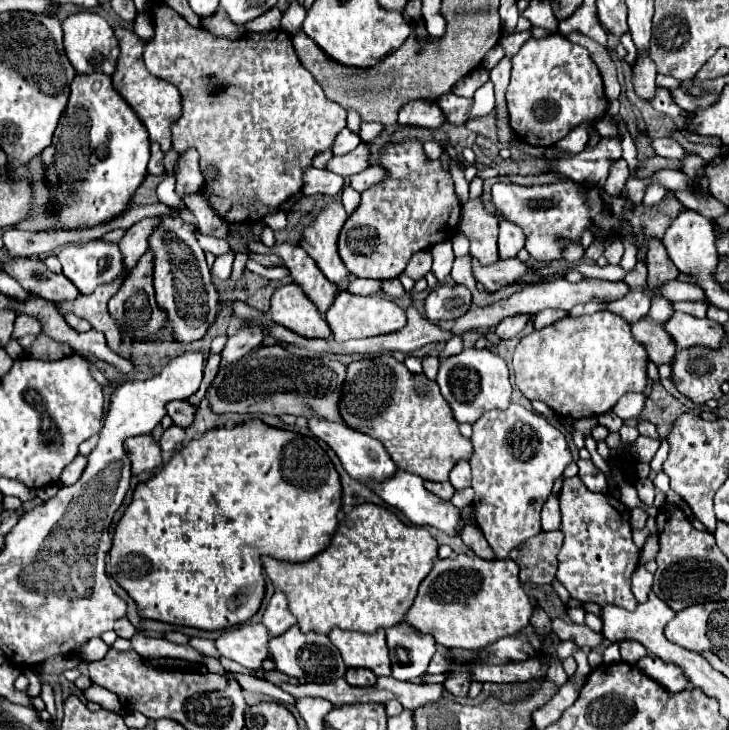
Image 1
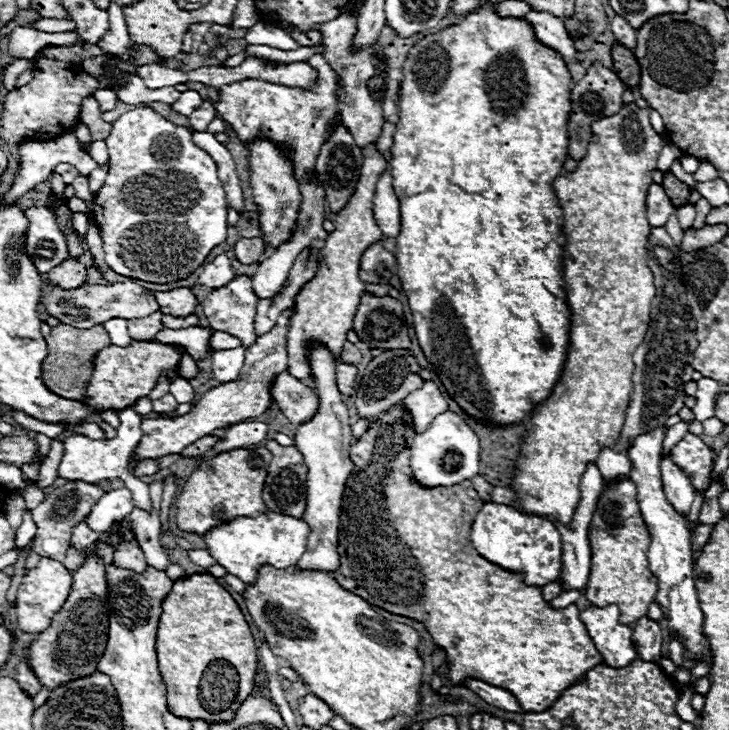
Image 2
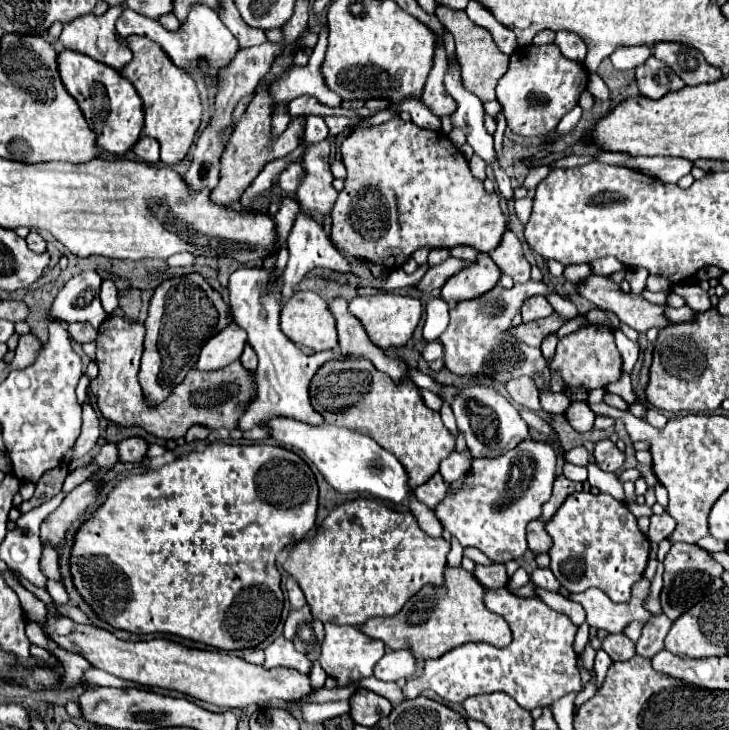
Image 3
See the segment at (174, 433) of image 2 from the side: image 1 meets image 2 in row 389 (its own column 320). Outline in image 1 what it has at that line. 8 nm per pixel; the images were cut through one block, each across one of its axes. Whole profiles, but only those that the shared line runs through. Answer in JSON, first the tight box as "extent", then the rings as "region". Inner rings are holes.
{"extent":[300,202,348,286],"region":[[[340,202],[328,204],[314,224],[310,224],[304,234],[300,246],[314,258],[322,274],[334,282],[336,286],[344,286],[348,280],[348,270],[344,268],[344,262],[340,262],[338,256],[338,234],[346,222],[348,214],[344,212],[344,206]]]}

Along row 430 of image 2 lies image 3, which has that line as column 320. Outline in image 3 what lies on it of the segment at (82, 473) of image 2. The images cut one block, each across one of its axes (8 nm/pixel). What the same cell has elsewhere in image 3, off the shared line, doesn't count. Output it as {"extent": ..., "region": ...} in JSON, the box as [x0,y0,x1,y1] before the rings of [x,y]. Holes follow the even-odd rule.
{"extent":[306,116,328,142],"region":[[[320,116],[306,118],[306,142],[322,142],[328,136],[328,126],[322,122]]]}

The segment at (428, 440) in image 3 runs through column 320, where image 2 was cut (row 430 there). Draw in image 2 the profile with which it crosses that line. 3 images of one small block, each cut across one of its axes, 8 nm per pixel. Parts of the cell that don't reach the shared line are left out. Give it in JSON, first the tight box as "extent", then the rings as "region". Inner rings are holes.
{"extent":[334,404,602,712],"region":[[[396,404],[380,414],[354,442],[350,450],[354,470],[344,488],[340,514],[338,550],[342,570],[334,578],[342,588],[374,606],[422,622],[434,644],[448,654],[448,662],[452,664],[448,678],[452,684],[462,684],[464,678],[478,678],[510,690],[524,712],[548,710],[568,686],[602,664],[602,656],[578,618],[580,610],[576,604],[558,610],[552,608],[544,600],[540,586],[526,586],[520,574],[502,570],[474,550],[470,528],[484,500],[472,488],[472,482],[460,482],[450,488],[418,486],[410,468],[414,438],[416,432],[410,414],[404,412],[402,404]]]}

